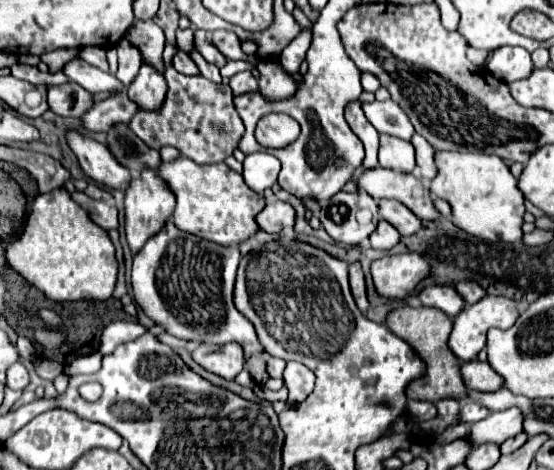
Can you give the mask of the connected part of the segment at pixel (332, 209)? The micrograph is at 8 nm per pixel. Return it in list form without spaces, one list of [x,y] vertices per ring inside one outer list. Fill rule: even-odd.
[[[338,192],[322,202],[318,218],[336,242],[356,246],[374,232],[378,206],[364,192]]]

